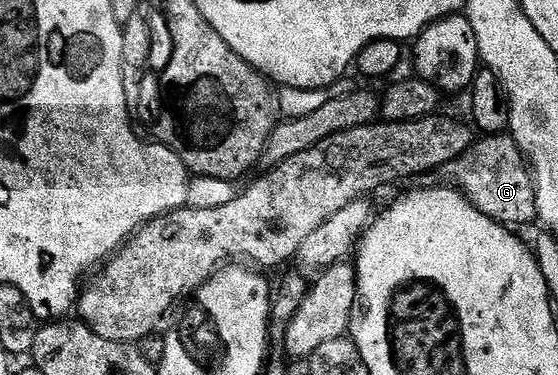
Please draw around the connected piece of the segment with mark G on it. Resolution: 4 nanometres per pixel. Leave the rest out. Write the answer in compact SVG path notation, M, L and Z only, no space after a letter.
M501 133L477 138L462 157L446 164L442 171L443 174L452 175L451 182L463 190L469 203L474 204L483 215L496 223L521 229L527 223L537 222L536 186L532 180L532 169L520 152L520 146L512 140L511 134Z

